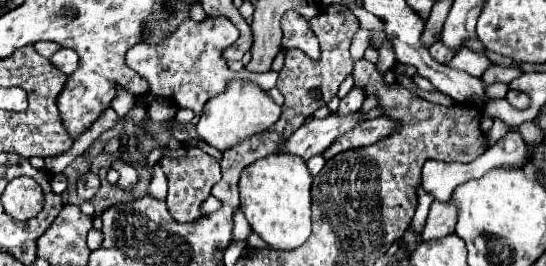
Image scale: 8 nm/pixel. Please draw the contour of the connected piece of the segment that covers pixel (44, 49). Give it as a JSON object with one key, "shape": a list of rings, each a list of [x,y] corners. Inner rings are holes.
{"shape":[[[37,42],[37,44],[33,44],[33,48],[41,54],[41,56],[45,56],[45,58],[51,58],[61,46],[59,44],[55,44],[55,42]]]}

